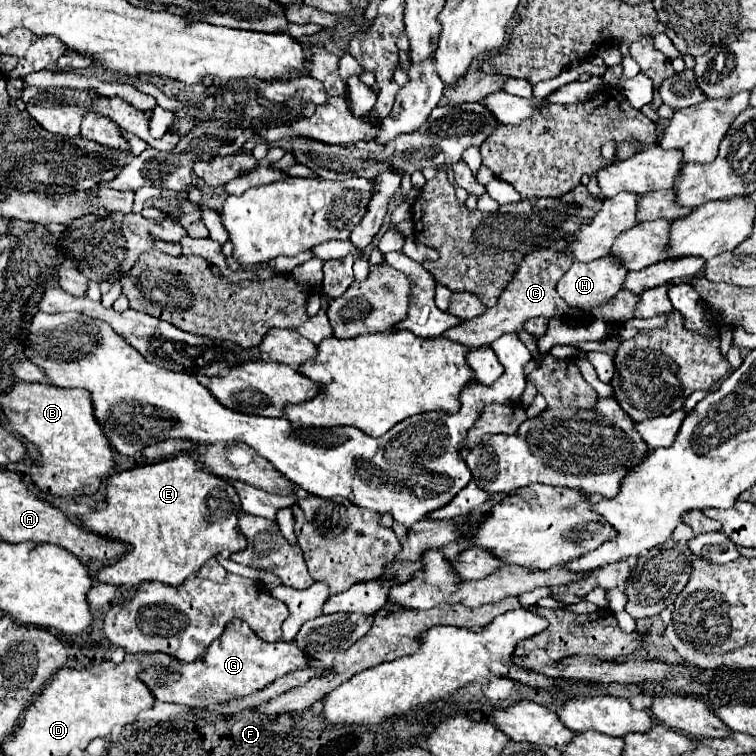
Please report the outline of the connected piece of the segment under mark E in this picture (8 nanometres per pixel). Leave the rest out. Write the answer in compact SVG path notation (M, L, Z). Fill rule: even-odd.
M176 455L174 459L134 467L106 479L102 509L78 515L78 521L88 531L122 541L130 549L120 561L104 565L96 573L100 583L130 589L140 581L160 581L178 587L220 551L244 549L244 535L236 529L240 499L232 485L196 467L198 463L192 457Z

